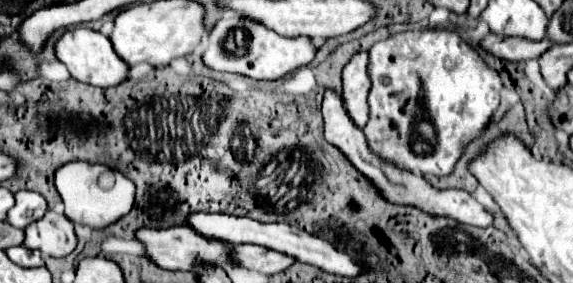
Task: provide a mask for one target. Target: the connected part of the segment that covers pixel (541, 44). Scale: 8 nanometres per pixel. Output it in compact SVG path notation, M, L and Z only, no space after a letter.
M489 33L485 35L481 45L505 61L529 61L541 57L553 43L547 37L541 41L531 41L525 37L505 37Z

